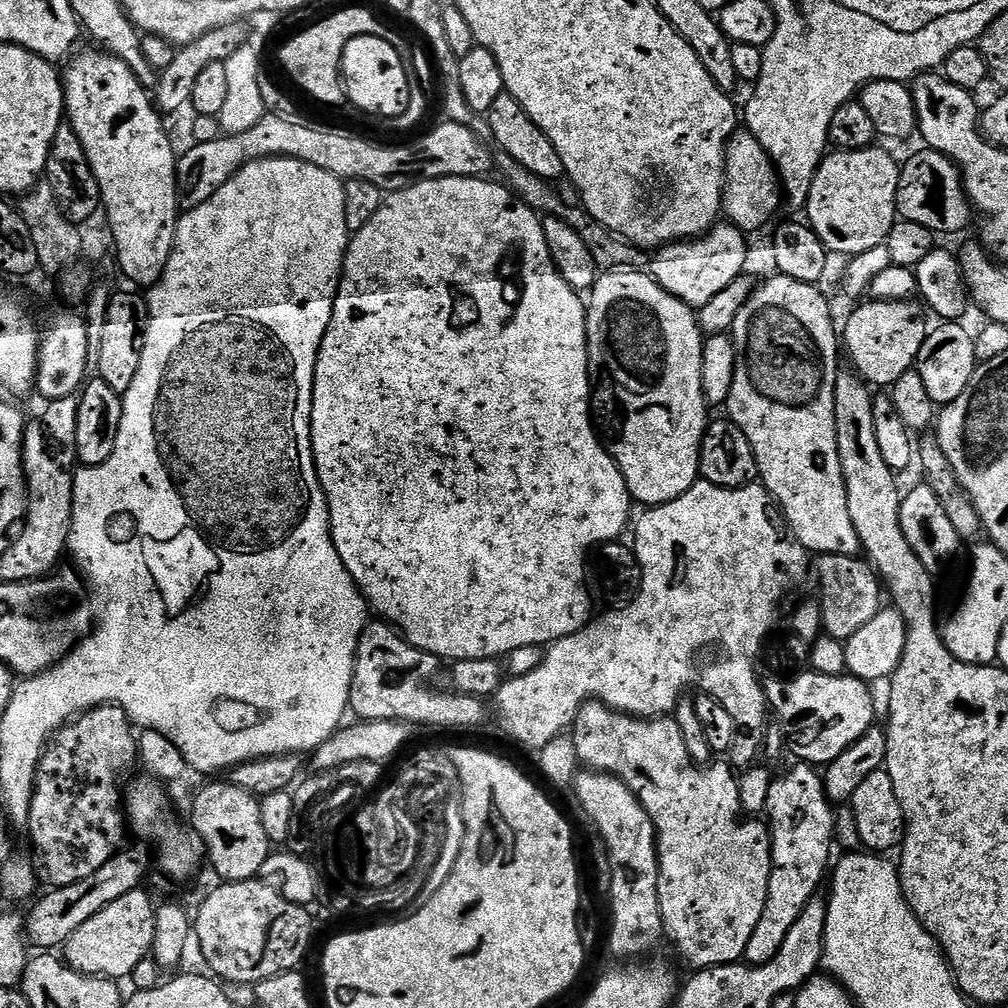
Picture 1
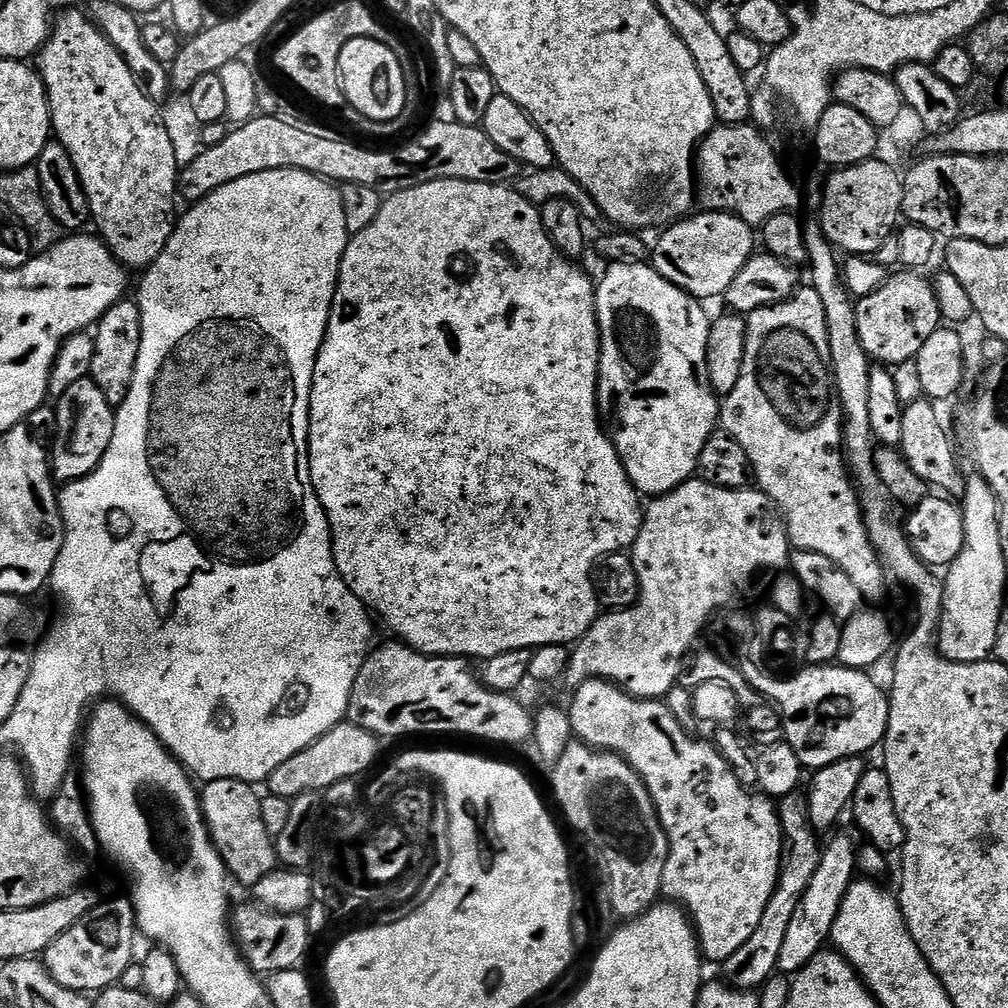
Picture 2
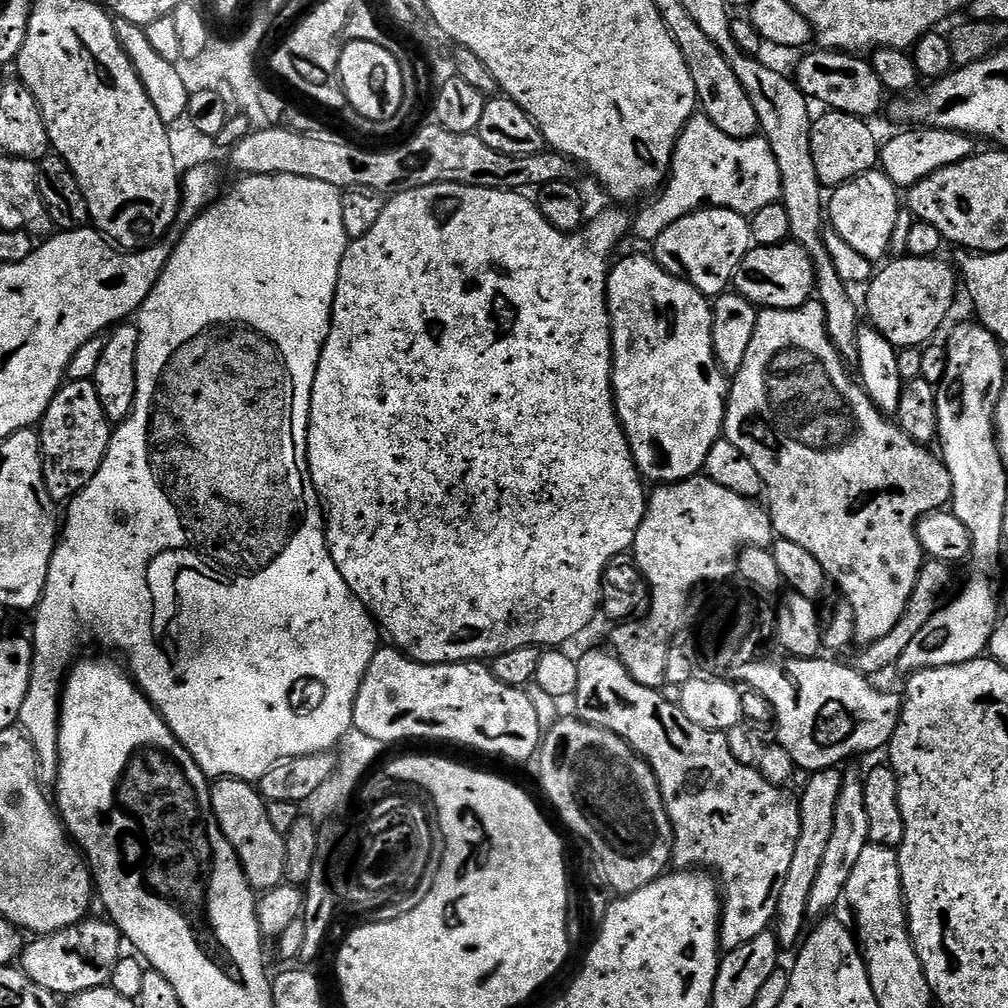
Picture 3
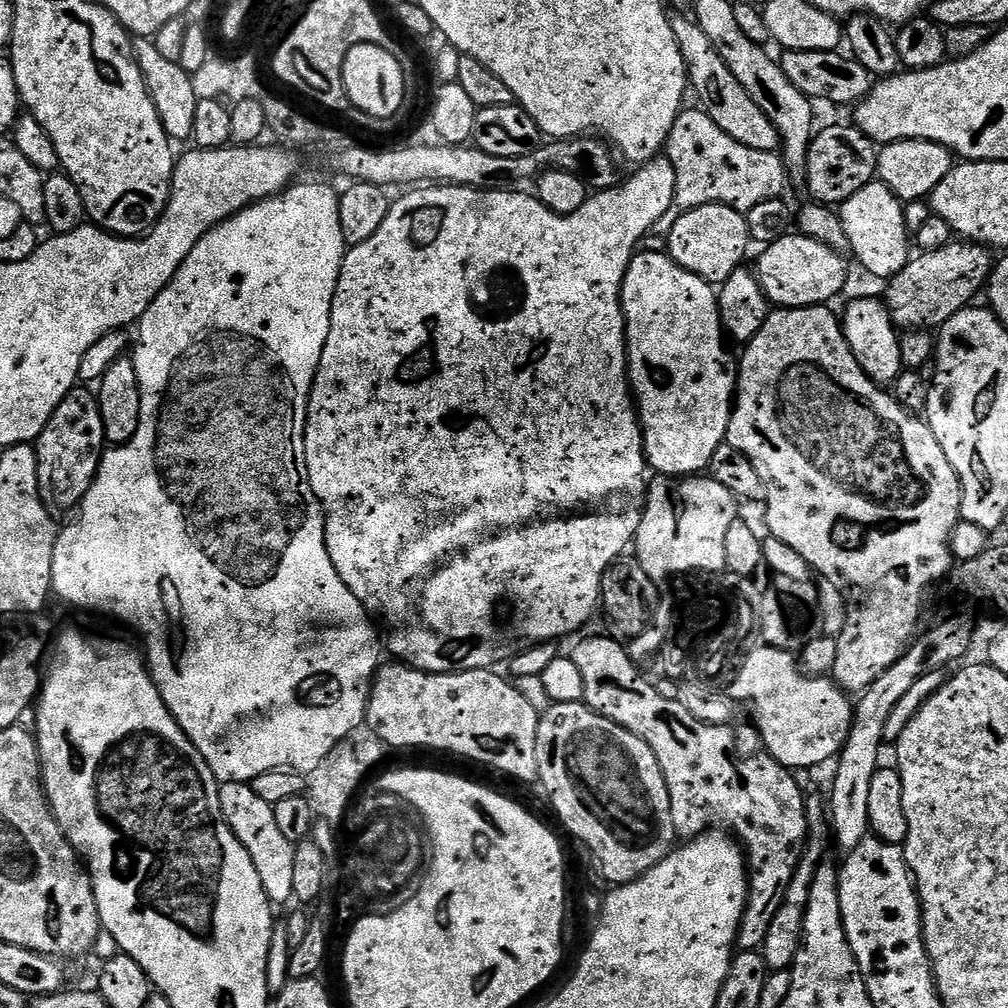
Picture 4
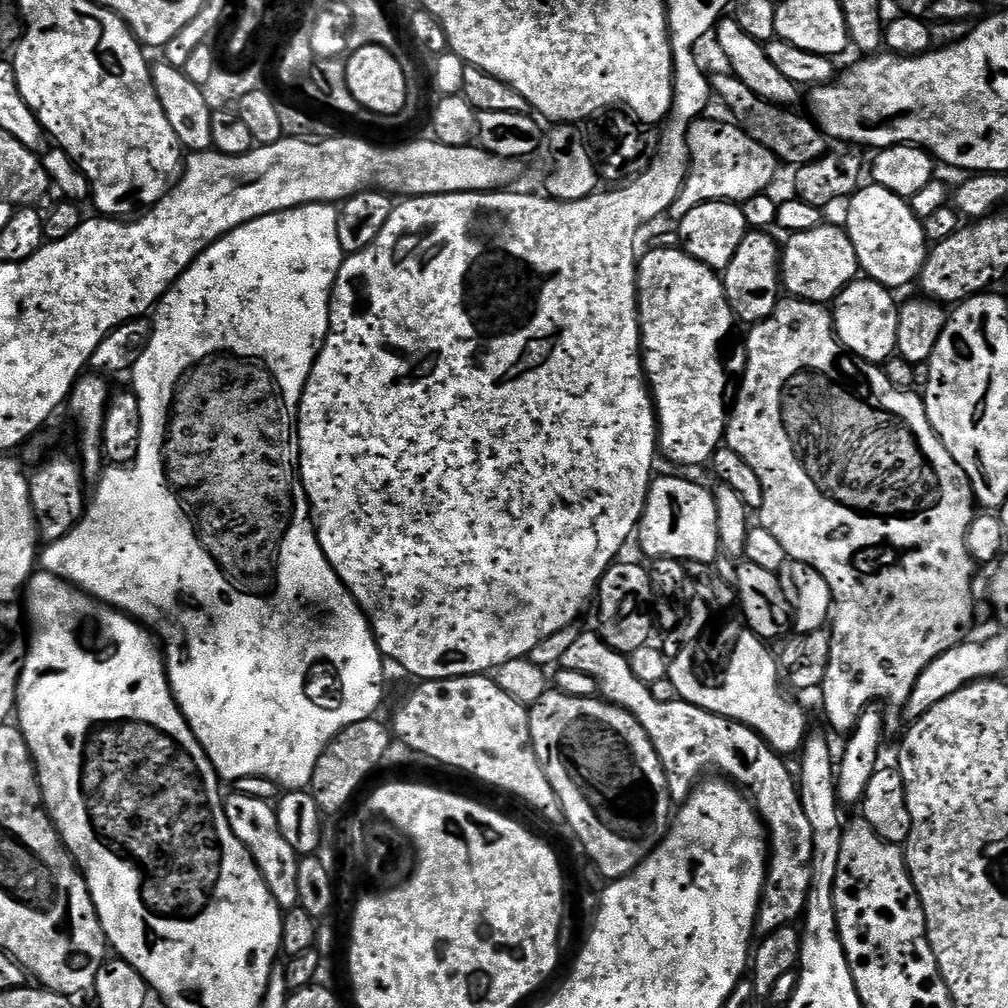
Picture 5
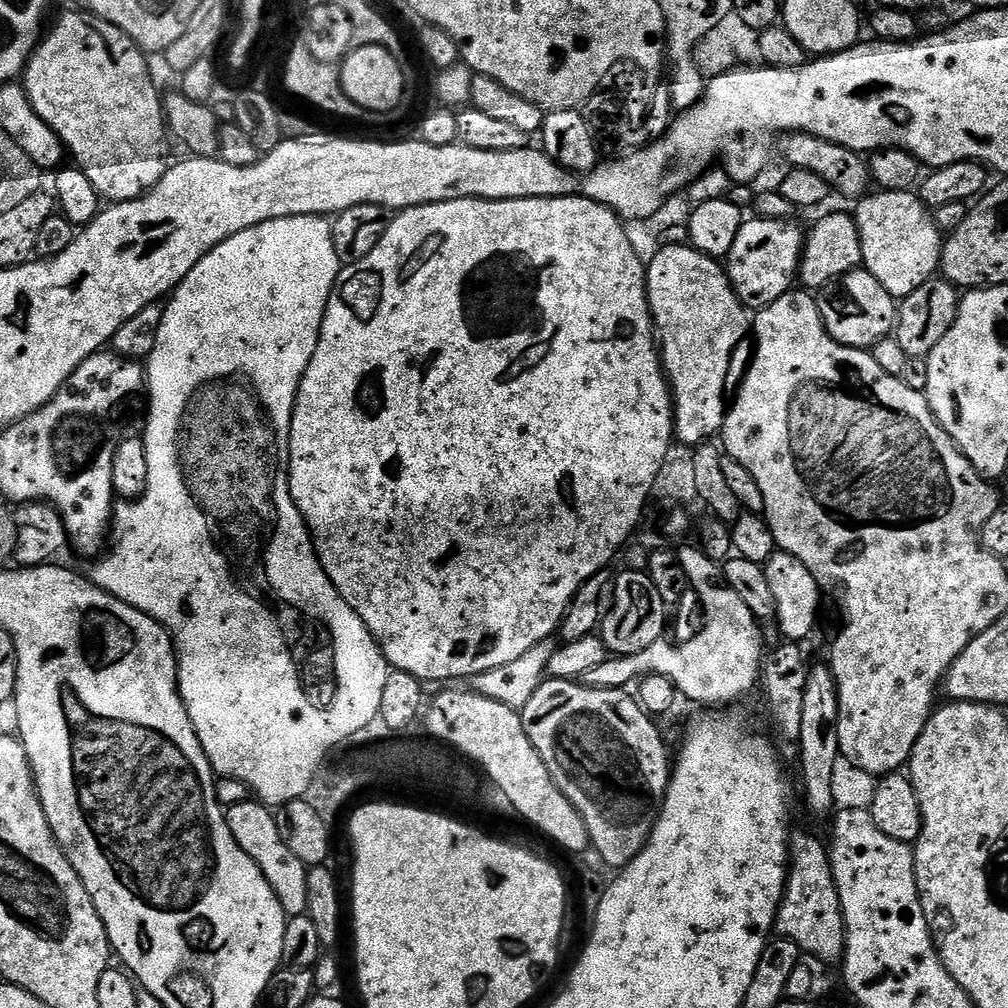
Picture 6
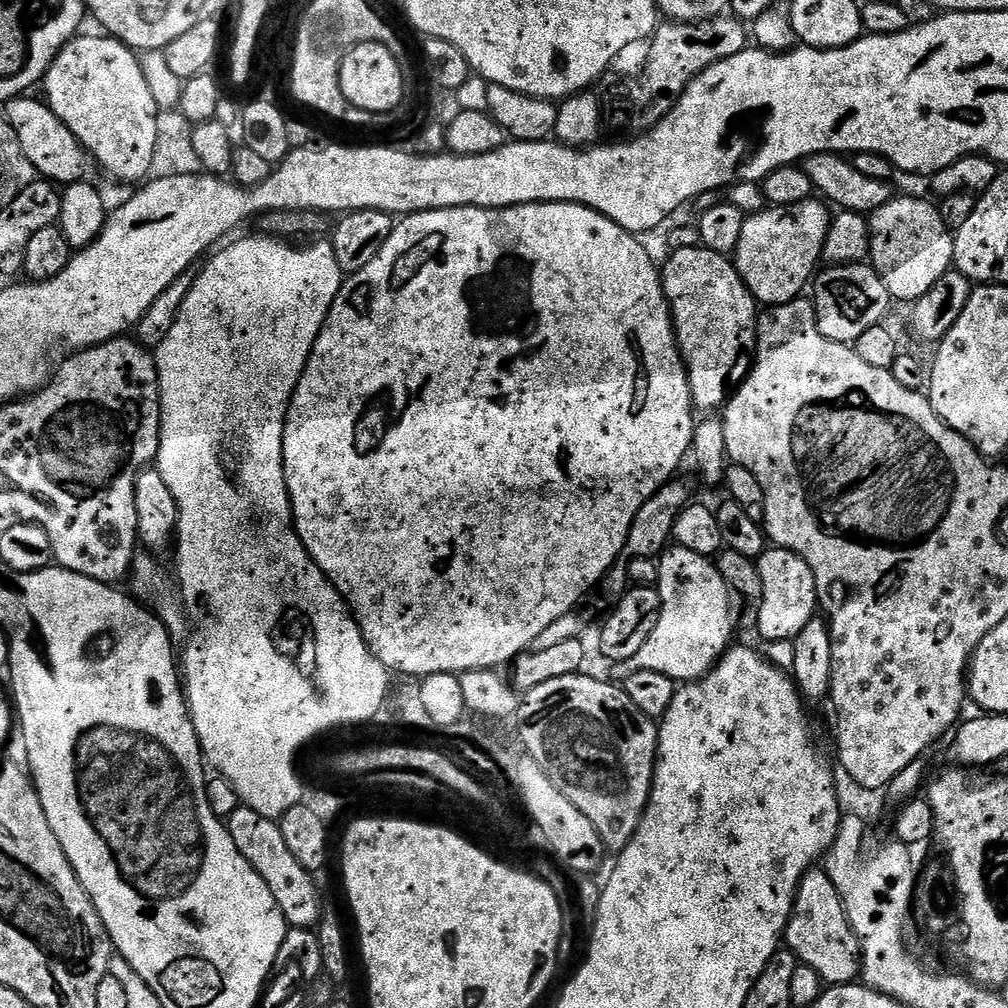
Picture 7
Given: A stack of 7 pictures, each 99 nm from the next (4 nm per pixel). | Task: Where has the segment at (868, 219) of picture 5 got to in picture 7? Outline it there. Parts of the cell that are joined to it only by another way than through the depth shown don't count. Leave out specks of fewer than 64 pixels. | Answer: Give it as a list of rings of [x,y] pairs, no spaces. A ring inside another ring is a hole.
[[[897,195],[886,206],[871,213],[868,221],[872,235],[871,267],[882,278],[893,301],[915,302],[952,267],[953,229],[949,228],[939,207],[916,196]]]

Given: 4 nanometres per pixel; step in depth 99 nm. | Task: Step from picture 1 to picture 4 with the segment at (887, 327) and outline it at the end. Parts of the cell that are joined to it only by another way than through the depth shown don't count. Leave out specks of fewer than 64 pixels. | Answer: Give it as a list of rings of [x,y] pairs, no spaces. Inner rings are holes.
[[[953,242],[942,246],[942,250],[913,255],[908,265],[886,284],[888,312],[897,329],[936,330],[969,307],[979,292],[981,295],[994,267],[993,257],[988,255],[985,245],[971,242]]]

